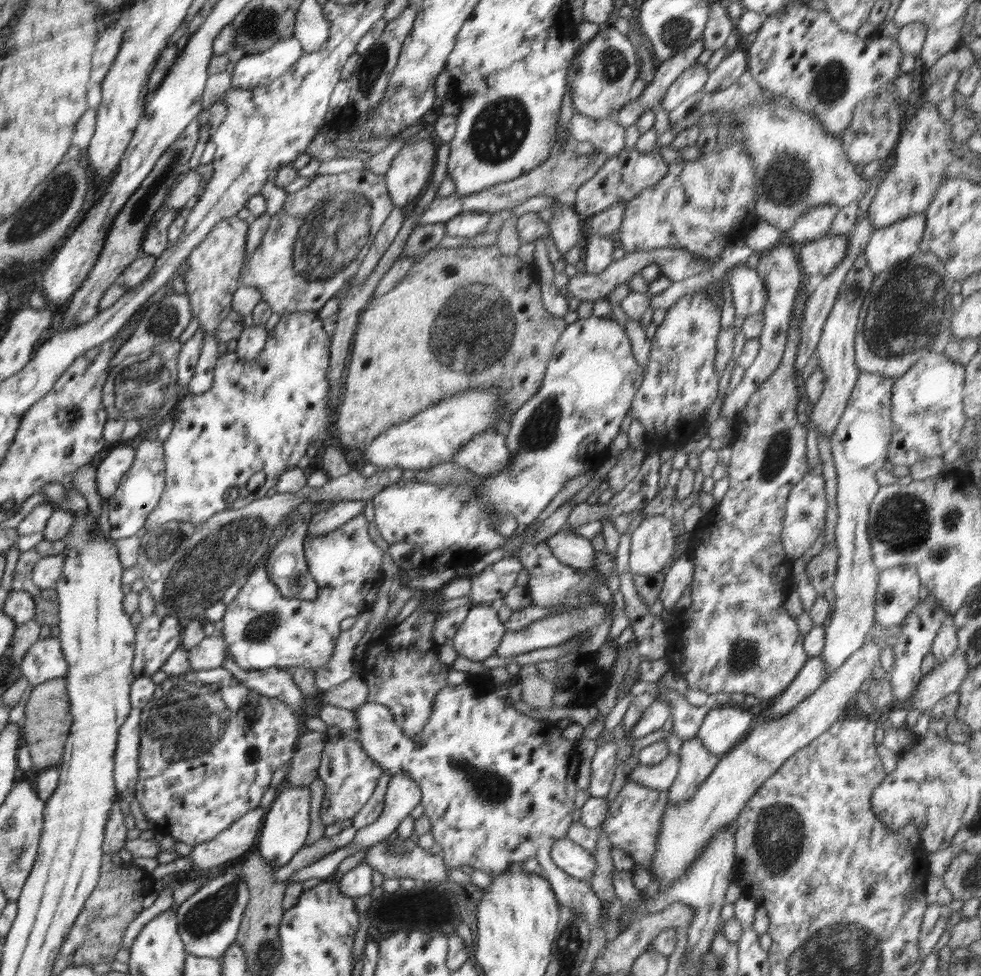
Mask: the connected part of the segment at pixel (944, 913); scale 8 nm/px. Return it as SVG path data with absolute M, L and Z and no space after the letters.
M938 903L927 905L925 913L923 914L918 941L919 955L922 960L930 954L934 945L938 942L940 936L942 936L951 912L948 905L938 905Z

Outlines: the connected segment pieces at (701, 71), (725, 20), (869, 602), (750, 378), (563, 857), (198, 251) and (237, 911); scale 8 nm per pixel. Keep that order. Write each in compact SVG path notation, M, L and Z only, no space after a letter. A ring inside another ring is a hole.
M692 64L692 66L680 74L680 77L664 94L663 100L659 105L660 108L670 113L676 106L682 104L688 96L701 91L707 82L708 76L705 64Z
M722 2L712 5L701 37L704 50L714 52L720 49L734 31L736 31L736 22L728 16L725 4Z
M861 372L848 399L845 411L830 437L832 460L837 472L838 524L836 545L838 550L837 573L834 580L836 606L825 628L825 643L820 659L826 665L828 676L850 659L862 645L871 626L874 626L874 600L878 588L879 571L872 561L867 523L871 502L880 490L876 472L887 461L892 421L891 396L894 379L877 372Z
M782 244L782 246L771 248L763 254L755 269L763 276L765 289L767 290L767 299L762 312L763 330L757 338L759 340L759 351L753 363L746 368L740 383L732 392L728 392L723 400L719 416L724 416L724 418L736 418L738 412L747 406L748 400L757 391L757 388L778 368L785 351L790 318L794 313L791 310L793 310L795 304L796 290L805 281L802 268L794 257L793 244Z
M566 835L553 844L551 857L558 868L578 880L589 881L597 868L593 854Z
M236 215L221 220L206 234L204 240L193 248L186 260L189 269L184 278L185 292L189 298L193 318L198 320L206 335L214 335L217 338L222 348L227 342L231 344L233 340L237 340L243 331L243 316L232 308L232 299L238 288L240 268L244 266L246 260L245 246L250 225L251 219L240 219Z
M235 868L235 871L236 875L228 870L212 879L176 907L178 932L191 955L218 959L235 942L244 911L249 903L248 886L238 868Z

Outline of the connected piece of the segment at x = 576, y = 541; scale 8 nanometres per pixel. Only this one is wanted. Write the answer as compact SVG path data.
M568 529L552 535L546 541L546 546L561 564L578 569L578 573L588 573L595 568L595 550L591 540L580 537Z

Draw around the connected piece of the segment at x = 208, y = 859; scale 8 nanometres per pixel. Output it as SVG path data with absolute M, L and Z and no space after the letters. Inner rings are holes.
M256 807L246 812L242 818L217 834L212 840L193 847L192 853L186 856L193 864L193 868L207 869L230 865L234 860L248 854L248 850L255 846L263 826L267 808Z

